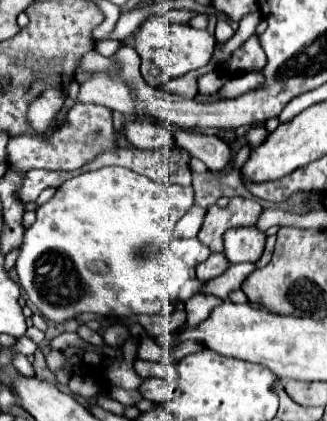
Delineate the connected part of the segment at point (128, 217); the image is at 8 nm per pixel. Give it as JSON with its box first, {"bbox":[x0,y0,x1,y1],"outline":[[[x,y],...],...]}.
{"bbox":[16,167,194,323],"outline":[[[102,167],[80,173],[58,187],[56,195],[36,209],[36,221],[26,229],[16,261],[18,283],[36,309],[56,323],[80,313],[94,315],[156,315],[170,309],[180,287],[190,279],[186,263],[174,255],[170,241],[174,225],[194,203],[194,189],[150,181],[124,167]]]}

